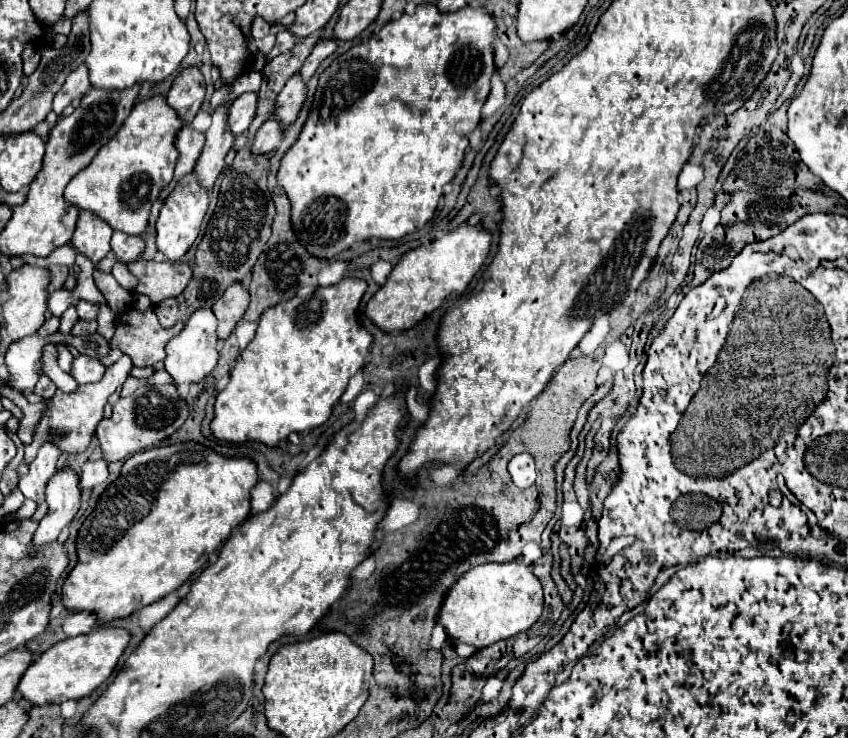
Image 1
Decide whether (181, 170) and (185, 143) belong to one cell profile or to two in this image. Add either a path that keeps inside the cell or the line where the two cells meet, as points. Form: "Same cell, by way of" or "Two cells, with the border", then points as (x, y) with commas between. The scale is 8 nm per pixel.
Same cell, by way of (189, 158)

